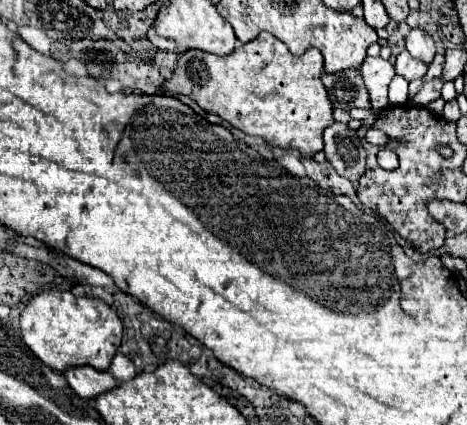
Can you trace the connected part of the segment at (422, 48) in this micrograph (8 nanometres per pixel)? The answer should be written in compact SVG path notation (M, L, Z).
M412 28L406 36L406 50L410 52L412 58L418 58L420 62L426 62L426 64L432 64L434 56L436 56L436 46L434 46L434 40L422 32L420 28Z

